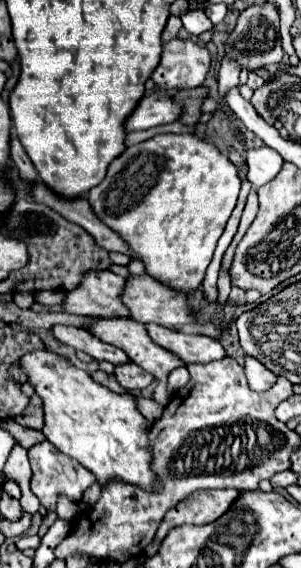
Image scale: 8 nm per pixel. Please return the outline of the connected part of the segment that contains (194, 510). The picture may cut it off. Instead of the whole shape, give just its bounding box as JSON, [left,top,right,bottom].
[155,488,241,542]

